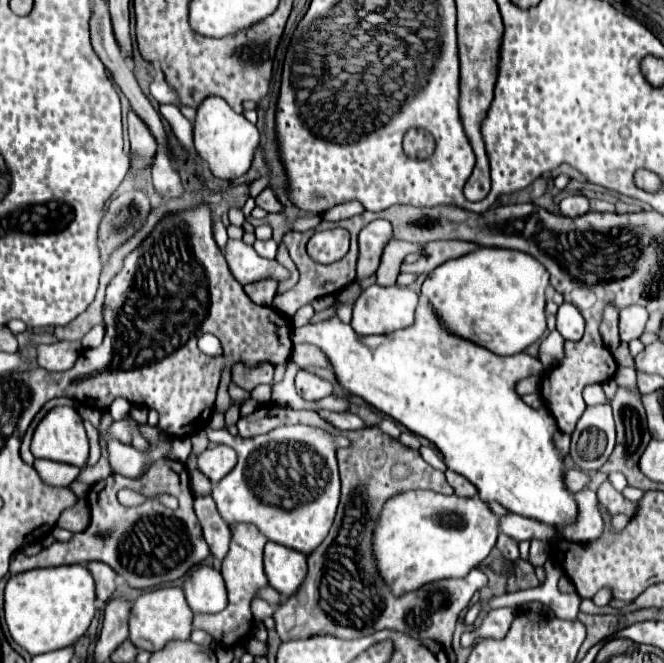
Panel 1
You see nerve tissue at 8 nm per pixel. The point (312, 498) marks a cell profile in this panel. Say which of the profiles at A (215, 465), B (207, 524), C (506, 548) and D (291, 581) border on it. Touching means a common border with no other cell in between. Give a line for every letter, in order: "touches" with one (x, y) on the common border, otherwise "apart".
A: touches (234, 464)
B: touches (218, 510)
C: apart
D: touches (287, 547)

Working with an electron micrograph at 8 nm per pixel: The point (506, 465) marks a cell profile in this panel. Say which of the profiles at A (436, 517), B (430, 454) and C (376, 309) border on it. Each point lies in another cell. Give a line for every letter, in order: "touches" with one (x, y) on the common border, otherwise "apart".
A: touches (482, 499)
B: touches (441, 457)
C: touches (387, 333)

